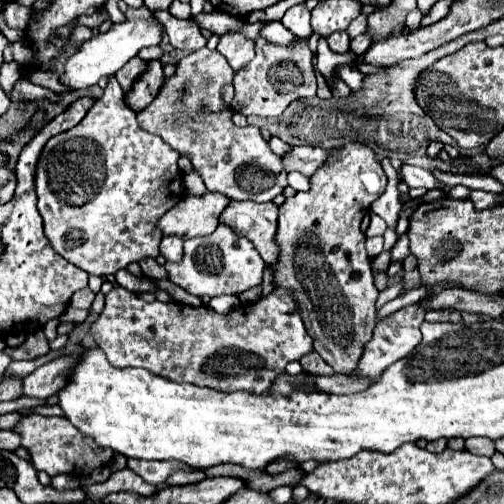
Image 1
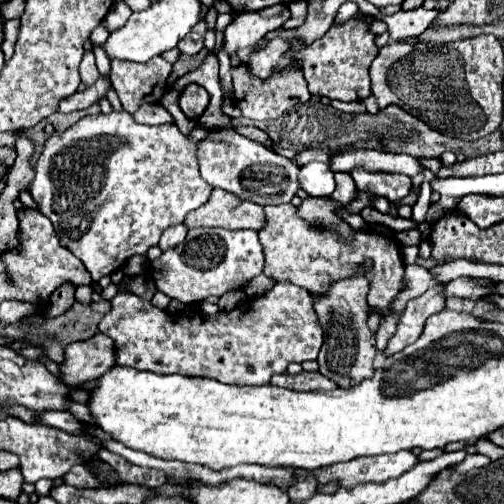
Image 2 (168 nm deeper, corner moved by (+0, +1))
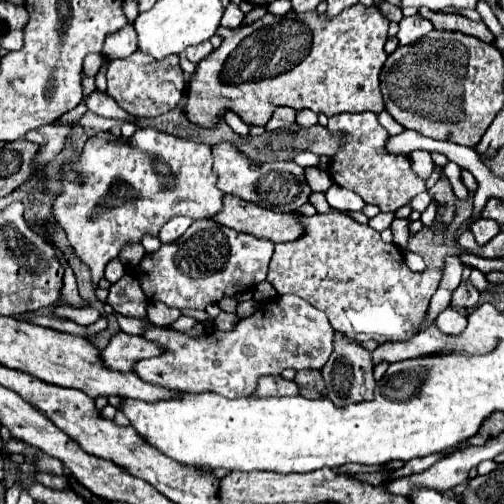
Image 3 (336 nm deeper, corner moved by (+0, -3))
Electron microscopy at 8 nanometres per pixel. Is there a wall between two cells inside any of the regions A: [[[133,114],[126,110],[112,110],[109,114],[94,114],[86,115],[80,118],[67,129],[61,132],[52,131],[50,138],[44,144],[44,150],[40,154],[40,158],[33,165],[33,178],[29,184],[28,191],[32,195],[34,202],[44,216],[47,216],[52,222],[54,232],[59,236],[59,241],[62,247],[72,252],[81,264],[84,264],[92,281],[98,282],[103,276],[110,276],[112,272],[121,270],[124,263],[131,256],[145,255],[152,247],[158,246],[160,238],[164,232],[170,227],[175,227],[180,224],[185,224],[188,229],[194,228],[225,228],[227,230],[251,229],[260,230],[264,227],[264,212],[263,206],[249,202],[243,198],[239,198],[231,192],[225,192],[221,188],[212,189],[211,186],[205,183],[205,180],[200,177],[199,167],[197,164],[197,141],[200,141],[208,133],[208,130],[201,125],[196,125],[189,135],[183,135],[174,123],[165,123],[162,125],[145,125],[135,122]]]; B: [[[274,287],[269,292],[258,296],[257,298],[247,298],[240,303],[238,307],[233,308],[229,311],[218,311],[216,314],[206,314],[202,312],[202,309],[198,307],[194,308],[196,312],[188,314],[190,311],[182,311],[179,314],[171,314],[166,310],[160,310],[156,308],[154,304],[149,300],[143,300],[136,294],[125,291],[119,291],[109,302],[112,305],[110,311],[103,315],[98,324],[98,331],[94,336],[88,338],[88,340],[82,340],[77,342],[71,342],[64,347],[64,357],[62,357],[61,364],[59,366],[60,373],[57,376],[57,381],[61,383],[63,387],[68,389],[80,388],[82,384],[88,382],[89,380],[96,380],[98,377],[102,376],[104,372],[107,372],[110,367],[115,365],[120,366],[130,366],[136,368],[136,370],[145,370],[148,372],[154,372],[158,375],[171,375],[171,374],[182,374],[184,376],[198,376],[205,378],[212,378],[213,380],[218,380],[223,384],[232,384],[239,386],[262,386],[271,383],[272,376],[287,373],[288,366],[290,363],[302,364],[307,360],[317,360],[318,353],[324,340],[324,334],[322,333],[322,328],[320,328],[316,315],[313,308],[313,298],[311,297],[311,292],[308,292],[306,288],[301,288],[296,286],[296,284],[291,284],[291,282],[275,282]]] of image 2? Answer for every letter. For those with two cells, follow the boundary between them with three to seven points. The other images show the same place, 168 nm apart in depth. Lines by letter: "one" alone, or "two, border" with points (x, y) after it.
A: two, border (212, 189), (207, 199), (184, 217), (183, 223)
B: two, border (99, 331), (112, 341), (116, 364)

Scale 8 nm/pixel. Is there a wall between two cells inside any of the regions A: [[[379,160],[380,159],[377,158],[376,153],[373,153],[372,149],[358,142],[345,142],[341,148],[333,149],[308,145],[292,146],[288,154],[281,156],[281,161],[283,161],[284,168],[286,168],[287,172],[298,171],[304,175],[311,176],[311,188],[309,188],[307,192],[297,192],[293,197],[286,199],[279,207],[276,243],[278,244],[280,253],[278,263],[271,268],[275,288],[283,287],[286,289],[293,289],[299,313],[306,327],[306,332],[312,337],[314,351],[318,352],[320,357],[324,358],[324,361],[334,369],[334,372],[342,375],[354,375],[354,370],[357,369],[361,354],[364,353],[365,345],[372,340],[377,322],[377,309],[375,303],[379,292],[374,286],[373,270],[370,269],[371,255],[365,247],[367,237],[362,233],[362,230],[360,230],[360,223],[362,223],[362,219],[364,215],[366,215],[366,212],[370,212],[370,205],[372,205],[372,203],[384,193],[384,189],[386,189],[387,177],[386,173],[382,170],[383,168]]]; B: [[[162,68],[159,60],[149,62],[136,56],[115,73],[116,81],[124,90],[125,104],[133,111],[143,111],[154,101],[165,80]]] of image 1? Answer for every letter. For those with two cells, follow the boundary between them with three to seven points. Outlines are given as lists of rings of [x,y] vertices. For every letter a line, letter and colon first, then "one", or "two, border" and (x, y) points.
A: two, border (331, 149), (330, 156), (326, 162), (311, 176)
B: two, border (148, 61), (146, 68), (133, 82), (126, 94)

